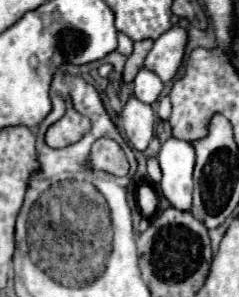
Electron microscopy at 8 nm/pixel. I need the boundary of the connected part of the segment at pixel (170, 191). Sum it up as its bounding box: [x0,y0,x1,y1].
[158,137,194,211]

